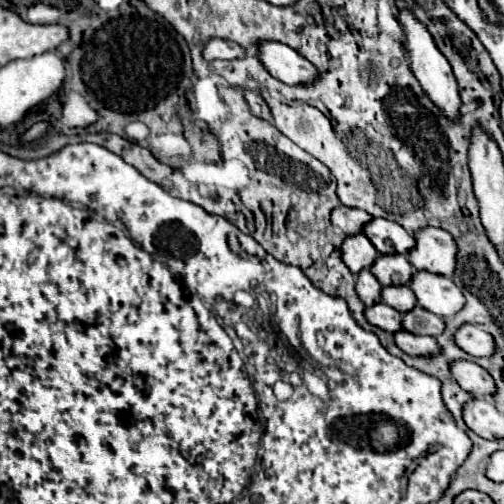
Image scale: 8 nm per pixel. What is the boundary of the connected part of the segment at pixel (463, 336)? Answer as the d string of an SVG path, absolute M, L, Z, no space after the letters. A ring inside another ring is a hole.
M463 323L455 335L453 335L457 347L461 347L465 353L475 355L475 357L487 357L495 353L495 341L491 339L491 335L487 335L485 331L481 331L479 327L471 325L471 323Z

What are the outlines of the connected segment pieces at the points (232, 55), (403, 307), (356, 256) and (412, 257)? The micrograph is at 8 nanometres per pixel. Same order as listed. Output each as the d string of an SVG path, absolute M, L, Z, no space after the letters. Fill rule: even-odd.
M209 39L203 45L203 57L207 61L213 59L239 59L239 55L243 55L243 49L237 43L225 41L225 39Z
M389 285L381 289L381 301L397 309L399 313L411 311L415 307L415 295L411 295L411 289L407 285Z
M363 233L347 235L345 241L341 243L341 259L349 267L351 273L361 271L363 267L371 267L371 263L377 257L379 253L375 251L373 243Z
M437 227L417 229L417 231L413 233L413 237L415 237L415 247L409 249L409 253L407 253L409 263L411 263L417 271L427 269L427 271L431 271L431 273L451 277L453 271L455 271L455 239L451 239L451 235L447 235L447 231L437 229Z

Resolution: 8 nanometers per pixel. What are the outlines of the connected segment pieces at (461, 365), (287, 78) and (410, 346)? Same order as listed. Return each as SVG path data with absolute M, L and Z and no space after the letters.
M461 359L453 361L451 373L453 373L455 381L459 383L459 387L463 391L471 393L473 397L485 397L495 391L495 383L493 383L491 375L487 375L487 371L483 371L483 367L479 367L477 363L461 361Z
M259 41L257 57L275 79L287 85L311 83L311 79L315 79L315 67L311 67L311 63L307 63L295 49L279 41Z
M397 331L395 335L395 345L403 349L409 355L431 355L435 351L435 339L427 335L413 335L409 331Z

